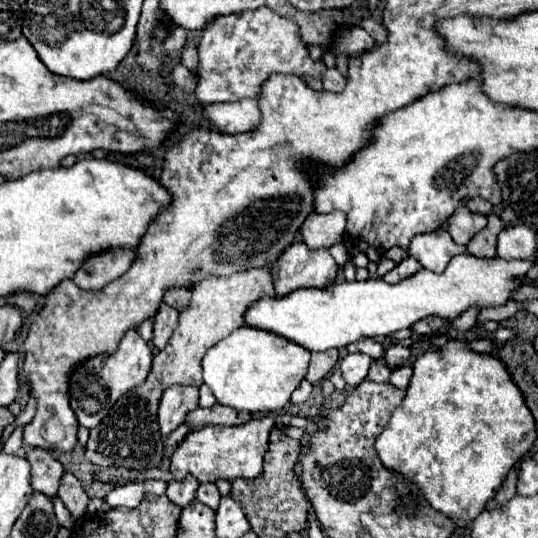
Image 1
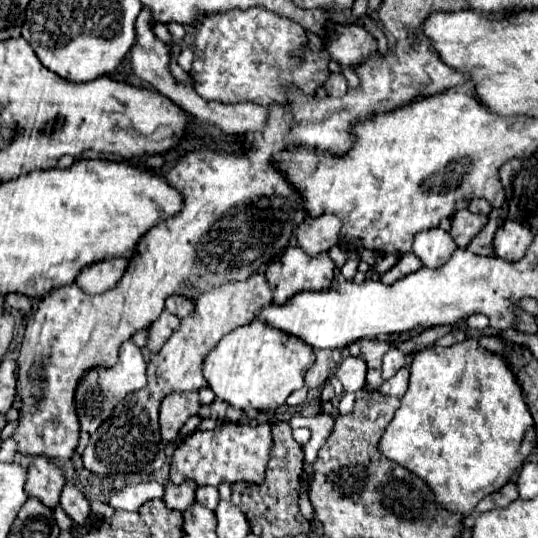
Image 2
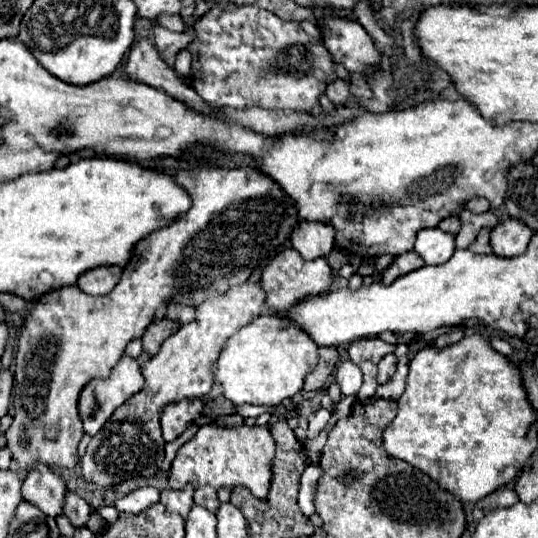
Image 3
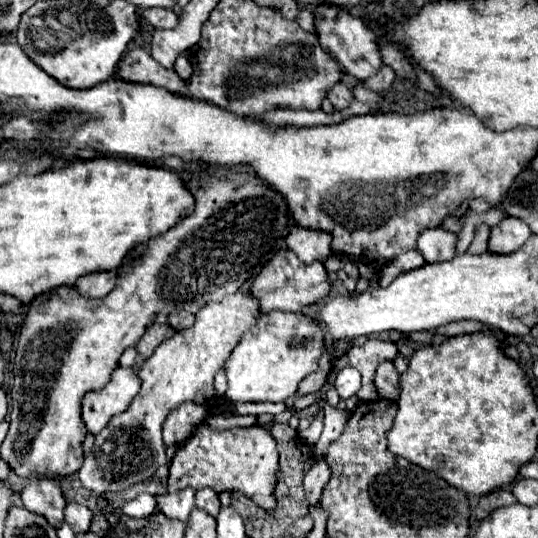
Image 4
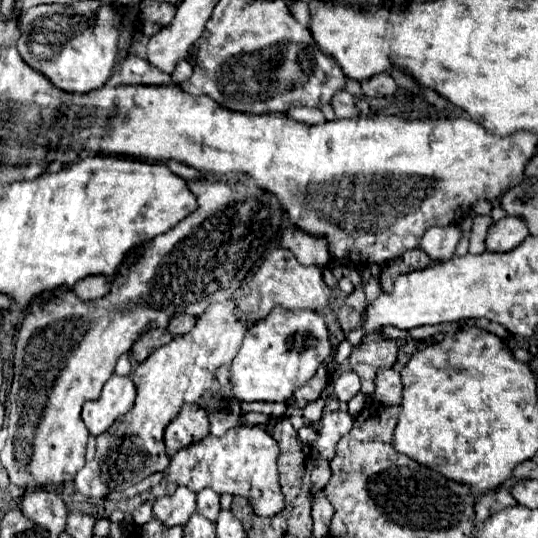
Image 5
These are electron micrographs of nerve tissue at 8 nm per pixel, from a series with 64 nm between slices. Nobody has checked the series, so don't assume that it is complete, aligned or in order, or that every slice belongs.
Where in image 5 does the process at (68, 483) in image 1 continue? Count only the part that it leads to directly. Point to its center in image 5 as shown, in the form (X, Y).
(81, 527)

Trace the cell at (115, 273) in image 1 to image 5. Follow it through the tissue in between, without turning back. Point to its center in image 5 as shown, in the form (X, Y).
(96, 287)

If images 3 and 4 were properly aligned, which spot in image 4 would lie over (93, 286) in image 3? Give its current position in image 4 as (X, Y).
(93, 286)

